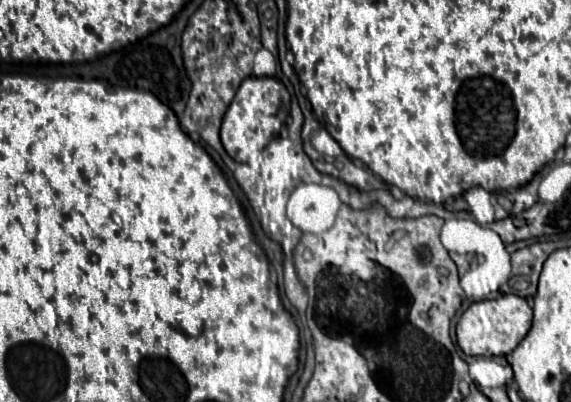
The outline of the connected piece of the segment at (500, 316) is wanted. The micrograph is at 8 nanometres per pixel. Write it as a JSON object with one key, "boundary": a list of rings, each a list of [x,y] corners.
{"boundary":[[[502,295],[498,299],[476,301],[462,313],[458,321],[456,327],[458,345],[466,355],[480,355],[480,357],[508,355],[526,337],[530,325],[532,325],[532,309],[524,297]]]}

